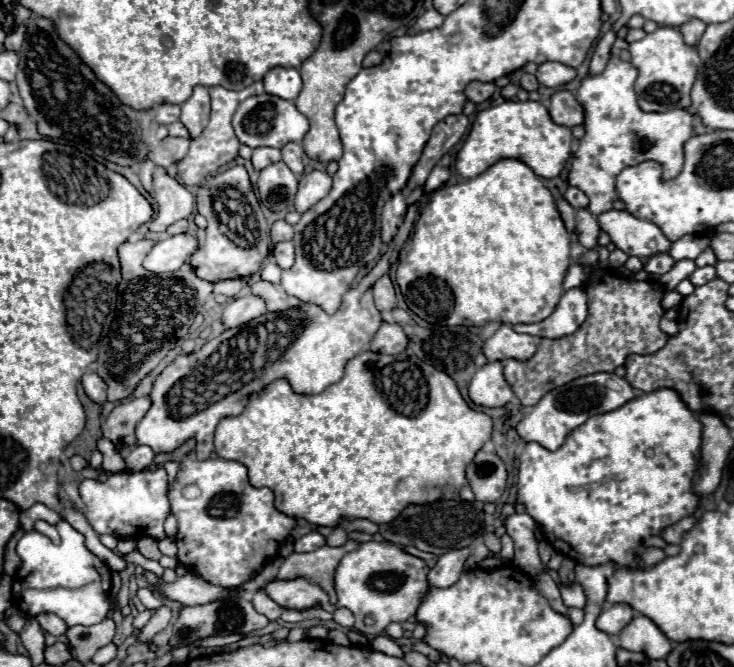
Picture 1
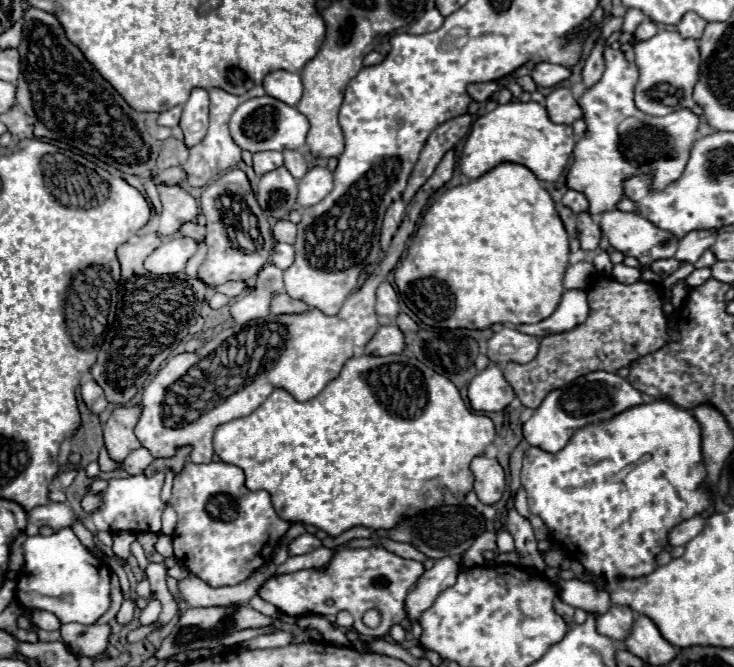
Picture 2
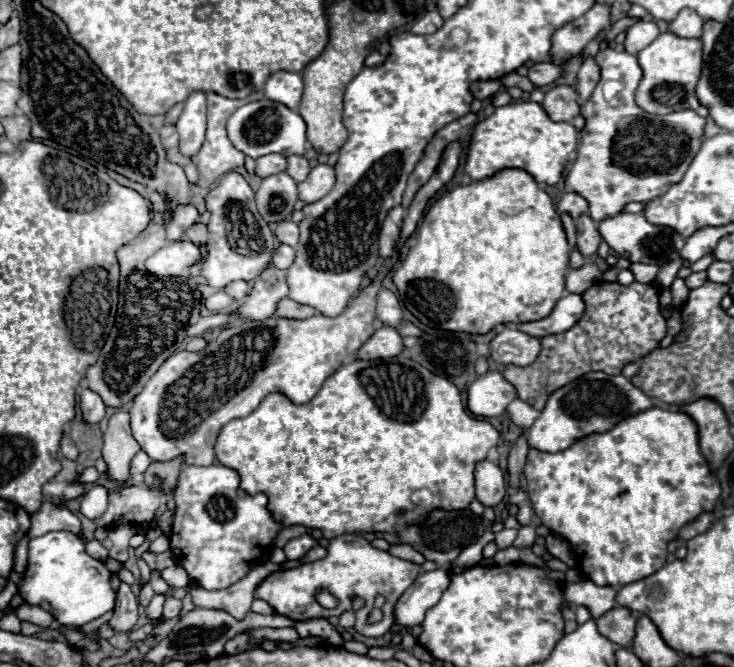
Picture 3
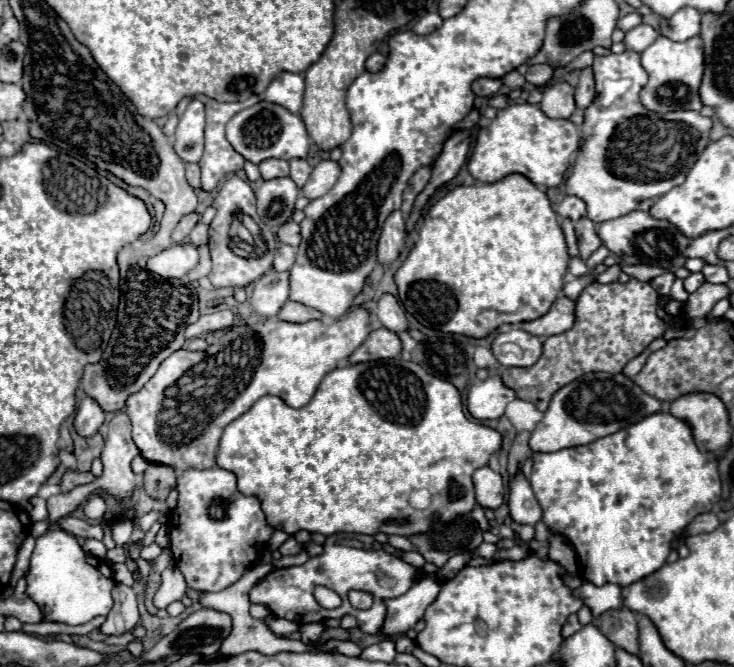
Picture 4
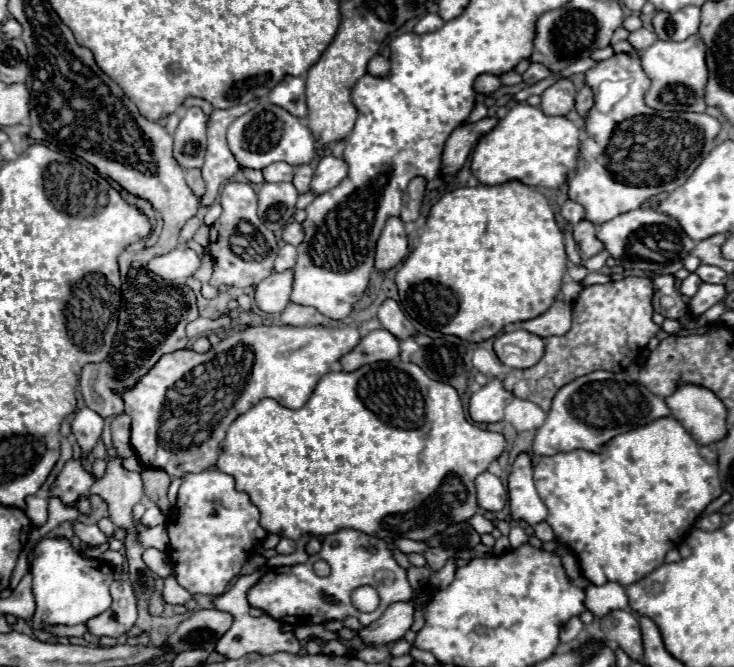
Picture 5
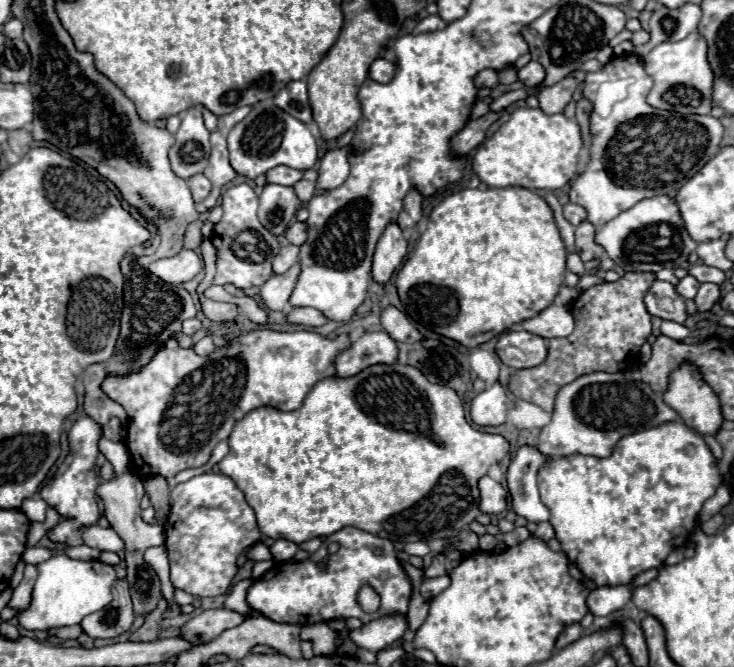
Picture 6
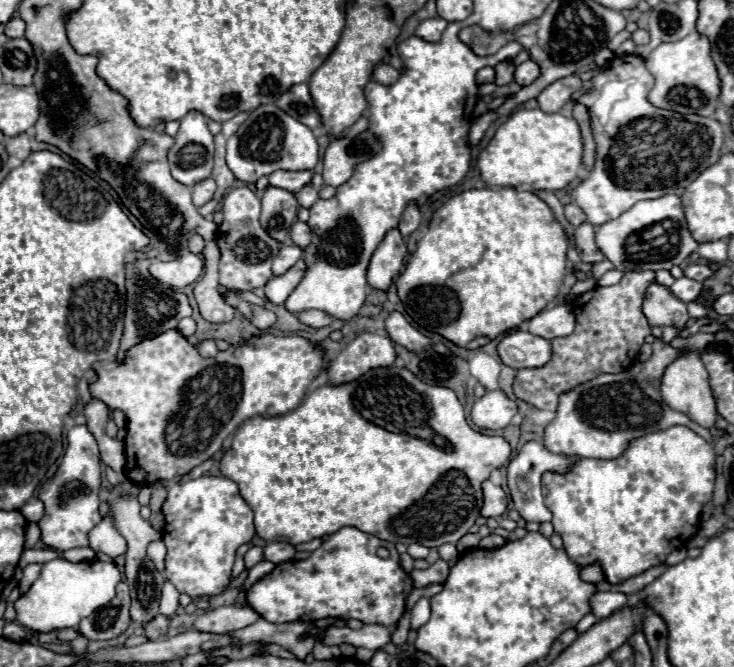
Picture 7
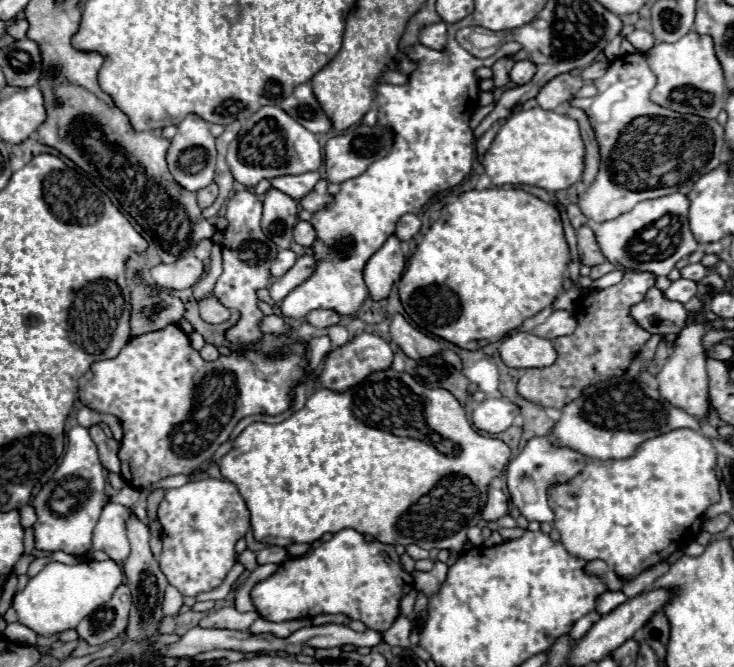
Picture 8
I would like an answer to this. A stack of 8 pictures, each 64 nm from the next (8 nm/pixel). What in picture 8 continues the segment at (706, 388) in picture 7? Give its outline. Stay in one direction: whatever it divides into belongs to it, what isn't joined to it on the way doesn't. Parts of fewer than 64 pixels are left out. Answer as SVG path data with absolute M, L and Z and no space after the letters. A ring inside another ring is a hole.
M704 302L704 308L690 314L686 320L686 326L678 332L674 340L674 350L668 356L666 364L658 372L658 388L660 396L668 400L670 404L676 404L678 408L684 408L688 414L696 418L706 418L708 414L708 374L706 374L706 354L704 354L704 344L702 338L708 332L708 320L706 320L706 308L708 304Z

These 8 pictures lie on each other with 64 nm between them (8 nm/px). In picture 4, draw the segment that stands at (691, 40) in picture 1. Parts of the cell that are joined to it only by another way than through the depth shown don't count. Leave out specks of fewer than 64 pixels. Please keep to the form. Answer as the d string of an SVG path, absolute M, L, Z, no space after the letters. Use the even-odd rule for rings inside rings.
M682 8L670 18L660 18L660 34L674 40L684 42L700 32L702 14L696 8Z

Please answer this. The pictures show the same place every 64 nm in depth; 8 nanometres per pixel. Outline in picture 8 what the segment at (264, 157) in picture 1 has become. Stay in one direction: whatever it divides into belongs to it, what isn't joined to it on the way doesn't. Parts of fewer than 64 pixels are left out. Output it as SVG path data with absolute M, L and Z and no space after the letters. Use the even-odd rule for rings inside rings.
M306 172L300 176L280 176L280 180L272 180L272 188L276 188L276 190L288 194L290 198L294 198L296 202L300 202L306 194L310 194L314 190L318 180L320 180L318 172Z

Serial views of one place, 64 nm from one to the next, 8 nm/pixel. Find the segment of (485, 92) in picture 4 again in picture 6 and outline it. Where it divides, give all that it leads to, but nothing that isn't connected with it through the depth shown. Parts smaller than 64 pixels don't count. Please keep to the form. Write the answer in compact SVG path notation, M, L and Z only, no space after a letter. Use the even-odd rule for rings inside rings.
M486 68L486 70L478 72L474 82L476 82L476 86L478 86L478 88L484 88L484 86L488 86L488 88L494 88L494 86L498 84L498 76L496 76L496 70L490 70L490 68Z

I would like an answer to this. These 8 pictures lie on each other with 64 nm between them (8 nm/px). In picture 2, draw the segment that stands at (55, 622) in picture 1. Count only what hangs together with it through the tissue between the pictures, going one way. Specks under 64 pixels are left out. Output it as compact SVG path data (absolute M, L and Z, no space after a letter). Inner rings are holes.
M26 610L26 616L30 618L30 622L32 622L36 628L42 628L42 630L58 630L58 628L60 628L60 620L58 620L52 612Z

